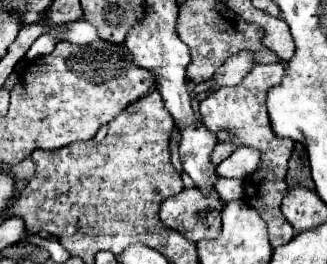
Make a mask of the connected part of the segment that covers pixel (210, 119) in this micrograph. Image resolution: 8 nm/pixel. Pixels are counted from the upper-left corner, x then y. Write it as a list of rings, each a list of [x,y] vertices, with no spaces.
[[[278,62],[272,64],[256,64],[250,74],[236,86],[226,86],[220,88],[216,92],[212,92],[206,100],[200,102],[200,116],[204,126],[208,126],[208,130],[214,130],[214,134],[218,130],[230,130],[236,138],[236,144],[226,144],[226,142],[218,142],[216,150],[212,152],[212,162],[222,162],[228,154],[232,154],[234,146],[254,146],[258,150],[262,150],[262,162],[258,166],[258,170],[248,176],[244,180],[244,190],[246,190],[246,204],[256,208],[260,212],[260,216],[268,222],[268,234],[270,234],[270,246],[276,248],[280,244],[286,244],[294,238],[294,230],[292,224],[284,218],[284,214],[280,212],[280,202],[288,190],[284,176],[286,176],[286,164],[288,158],[292,154],[294,142],[288,138],[276,138],[272,134],[270,122],[268,122],[268,112],[266,112],[266,92],[270,86],[276,86],[276,82],[280,82],[284,72],[284,66]]]

